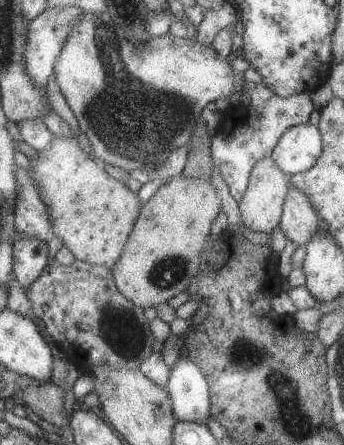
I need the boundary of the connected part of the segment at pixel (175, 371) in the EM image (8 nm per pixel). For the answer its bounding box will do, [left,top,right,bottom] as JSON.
[164,355,209,424]

